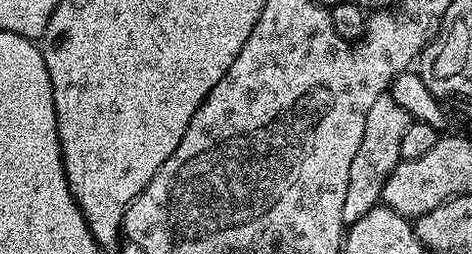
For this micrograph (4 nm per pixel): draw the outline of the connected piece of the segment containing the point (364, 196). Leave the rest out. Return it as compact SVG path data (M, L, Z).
M385 93L378 97L378 101L374 101L366 116L362 145L358 145L358 153L354 153L354 161L350 164L350 181L346 185L346 201L342 205L344 224L351 225L358 221L358 217L370 213L370 209L377 207L383 200L386 181L401 161L402 137L413 122L413 116L408 116L407 109L398 100L391 99L391 94Z

